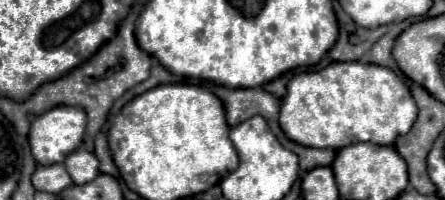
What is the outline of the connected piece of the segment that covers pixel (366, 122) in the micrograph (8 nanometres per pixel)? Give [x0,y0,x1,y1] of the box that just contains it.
[278,62,416,150]

